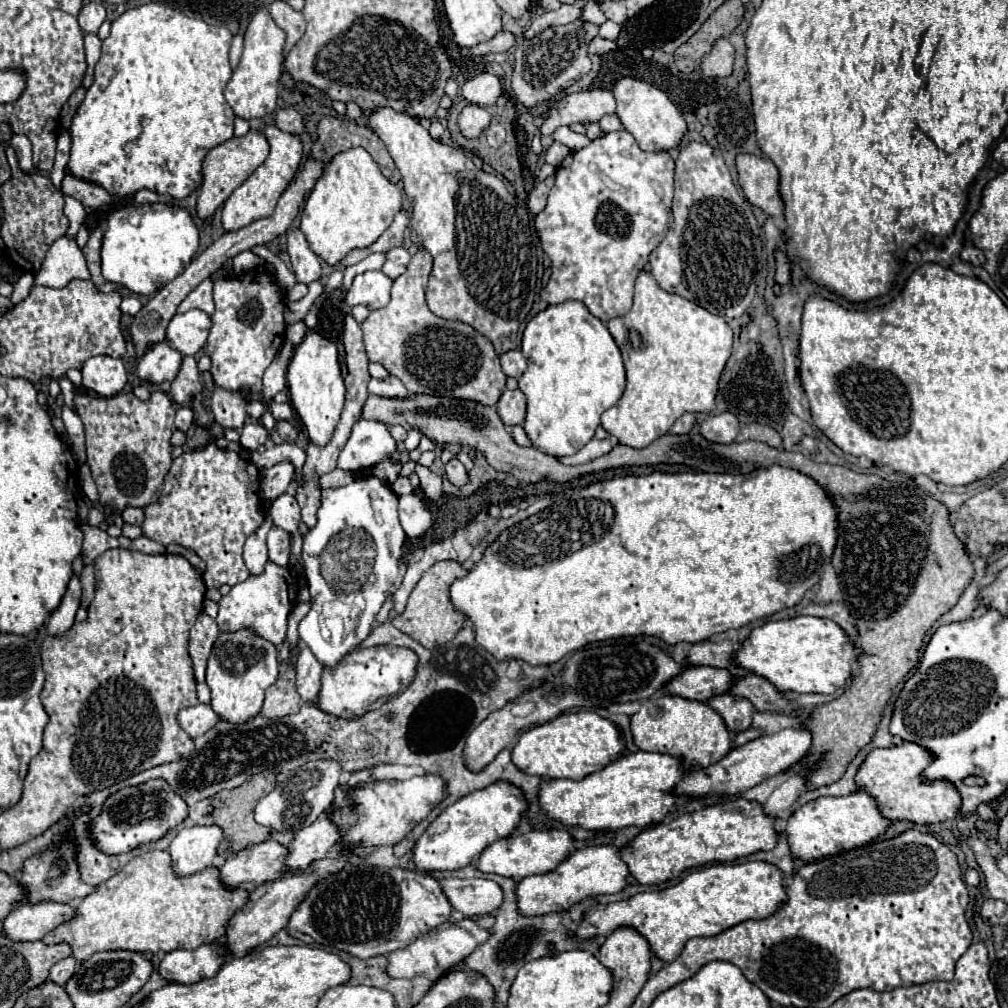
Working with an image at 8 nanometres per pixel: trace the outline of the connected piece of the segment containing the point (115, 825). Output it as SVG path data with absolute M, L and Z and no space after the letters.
M153 779L137 787L127 787L113 793L105 805L103 813L93 823L93 839L97 847L105 853L127 853L143 843L161 839L169 829L177 827L187 817L187 805L179 795L175 795L163 779Z

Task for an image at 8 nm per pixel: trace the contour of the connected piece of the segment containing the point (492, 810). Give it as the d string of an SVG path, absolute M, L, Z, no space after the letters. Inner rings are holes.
M507 781L489 785L487 789L473 791L445 811L425 829L413 849L413 867L417 871L453 871L475 861L485 847L493 841L509 837L519 825L523 813L527 811L525 797L521 789Z

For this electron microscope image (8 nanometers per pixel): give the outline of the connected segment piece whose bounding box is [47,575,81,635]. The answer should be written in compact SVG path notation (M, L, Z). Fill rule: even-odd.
M73 575L69 585L67 585L67 591L65 591L61 603L59 603L59 607L49 617L47 631L51 635L59 635L59 633L67 631L73 625L75 613L79 609L79 599L81 599L81 583L79 583L79 577Z

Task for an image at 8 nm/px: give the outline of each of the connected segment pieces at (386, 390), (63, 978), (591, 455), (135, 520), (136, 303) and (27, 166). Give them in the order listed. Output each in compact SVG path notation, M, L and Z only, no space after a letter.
M389 375L385 379L371 379L369 381L369 393L379 395L379 397L407 397L407 389L403 387L403 383Z
M67 957L67 959L63 959L63 961L55 963L55 965L51 967L51 971L49 971L49 975L47 975L45 983L65 985L65 983L67 983L67 979L73 975L75 965L77 965L77 963L75 963L75 959L71 959L71 957Z
M591 439L581 451L577 451L575 455L571 457L563 457L561 461L567 463L567 465L579 465L579 463L587 463L587 461L593 461L605 453L611 451L611 441L609 439L603 439L603 441L597 441L597 439Z
M125 507L121 511L121 517L125 523L131 523L131 525L141 525L143 523L143 509L137 509L137 507Z
M127 297L127 299L123 299L123 301L121 301L119 309L121 309L121 313L135 315L135 313L141 309L141 301L139 301L137 297Z
M13 135L9 145L15 149L17 159L19 159L19 167L23 171L33 171L33 161L31 161L31 143L25 135Z

